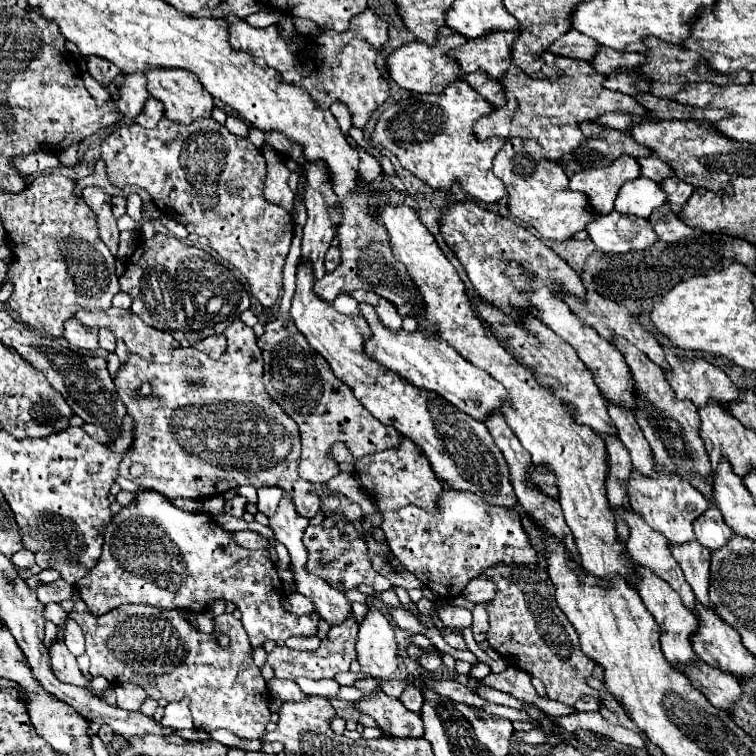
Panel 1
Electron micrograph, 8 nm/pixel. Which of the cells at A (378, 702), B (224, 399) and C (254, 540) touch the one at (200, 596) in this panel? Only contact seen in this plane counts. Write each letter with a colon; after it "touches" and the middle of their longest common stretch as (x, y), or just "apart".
A: apart
B: touches (159, 493)
C: touches (245, 547)

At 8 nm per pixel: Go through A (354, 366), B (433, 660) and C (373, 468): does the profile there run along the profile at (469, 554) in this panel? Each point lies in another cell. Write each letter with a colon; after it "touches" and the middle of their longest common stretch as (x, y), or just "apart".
A: touches (480, 498)
B: apart
C: touches (419, 507)

